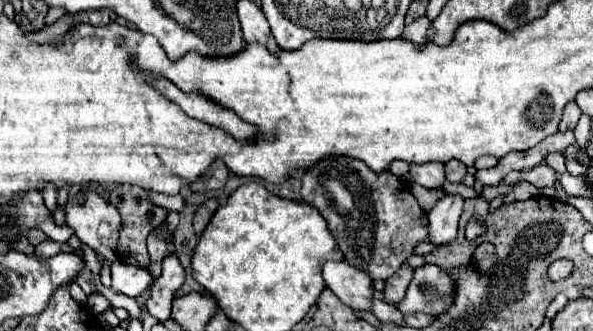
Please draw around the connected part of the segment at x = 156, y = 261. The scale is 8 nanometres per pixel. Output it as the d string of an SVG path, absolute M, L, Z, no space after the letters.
M152 233L148 237L148 251L150 251L150 267L148 271L152 273L152 277L160 277L160 271L162 271L162 261L172 253L170 249L170 233L166 233L164 237L158 237L156 233Z

